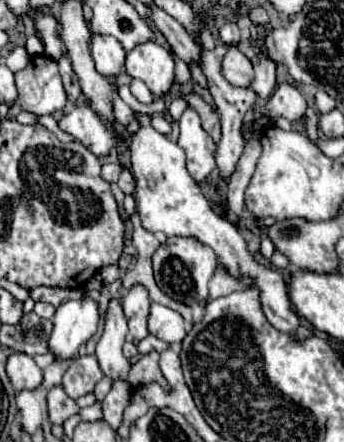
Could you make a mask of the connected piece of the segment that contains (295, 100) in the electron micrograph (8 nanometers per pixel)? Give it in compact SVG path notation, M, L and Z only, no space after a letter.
M280 83L274 89L272 97L266 101L264 111L268 117L280 115L280 117L286 117L288 121L300 121L308 111L308 103L294 85Z

